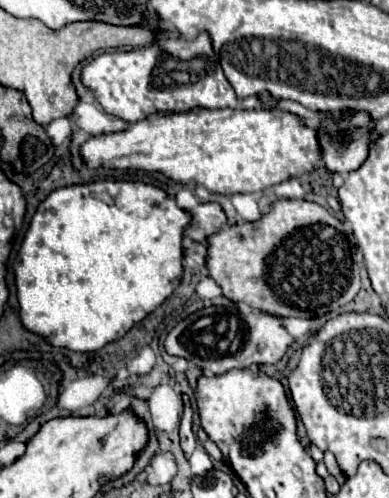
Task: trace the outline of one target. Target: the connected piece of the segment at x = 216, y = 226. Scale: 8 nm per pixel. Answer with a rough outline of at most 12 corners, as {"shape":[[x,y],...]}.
{"shape":[[216,202],[190,210],[186,236],[208,246],[206,236],[220,232],[226,214]]}

